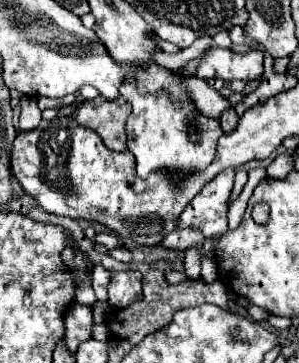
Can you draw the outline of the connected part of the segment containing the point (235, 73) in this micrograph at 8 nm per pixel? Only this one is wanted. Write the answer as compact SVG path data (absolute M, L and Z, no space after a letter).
M211 46L205 50L205 58L197 68L197 78L219 78L225 82L243 80L253 82L263 78L263 52L253 50L249 54L235 54L229 48Z

